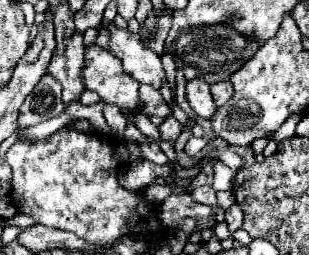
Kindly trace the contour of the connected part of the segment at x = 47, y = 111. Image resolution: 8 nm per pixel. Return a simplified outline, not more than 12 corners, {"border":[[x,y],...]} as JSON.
{"border":[[45,75],[19,109],[19,127],[57,117],[65,109],[61,85]]}

